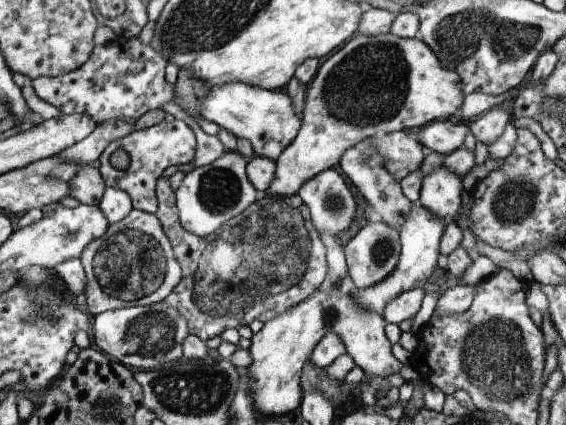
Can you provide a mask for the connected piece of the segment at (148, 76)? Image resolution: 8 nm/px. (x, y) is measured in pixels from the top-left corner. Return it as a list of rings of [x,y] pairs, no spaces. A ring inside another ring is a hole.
[[[138,37],[114,40],[98,46],[80,69],[56,77],[42,76],[33,79],[32,85],[38,97],[59,109],[61,114],[88,114],[97,121],[97,125],[124,117],[138,120],[147,111],[161,109],[170,100],[176,100],[176,87],[170,87],[164,79],[166,65],[164,55],[156,53],[152,46],[142,44]]]

